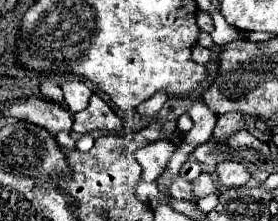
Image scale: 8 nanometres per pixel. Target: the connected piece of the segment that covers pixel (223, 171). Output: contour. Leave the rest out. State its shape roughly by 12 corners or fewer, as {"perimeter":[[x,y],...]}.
{"perimeter":[[222,162],[214,174],[226,188],[238,188],[250,173],[238,162]]}

